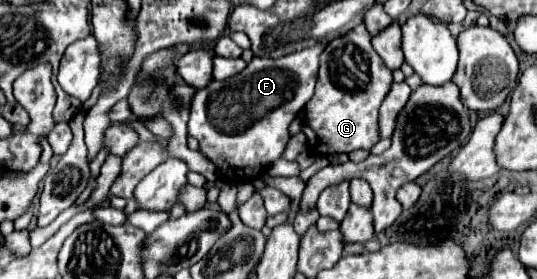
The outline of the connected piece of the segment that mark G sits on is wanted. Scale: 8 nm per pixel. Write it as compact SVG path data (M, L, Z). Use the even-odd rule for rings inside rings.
M363 23L357 25L355 31L333 39L323 51L315 95L305 107L305 123L313 129L305 131L307 147L315 155L351 153L355 149L369 151L379 141L377 113L387 89L391 89L391 83L391 71L375 53L371 35Z

